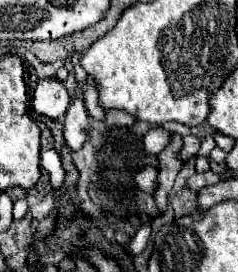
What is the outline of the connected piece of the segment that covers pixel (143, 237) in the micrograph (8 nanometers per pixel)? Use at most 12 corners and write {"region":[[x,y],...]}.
{"region":[[142,222],[136,236],[126,244],[132,256],[146,248],[150,222]]}

